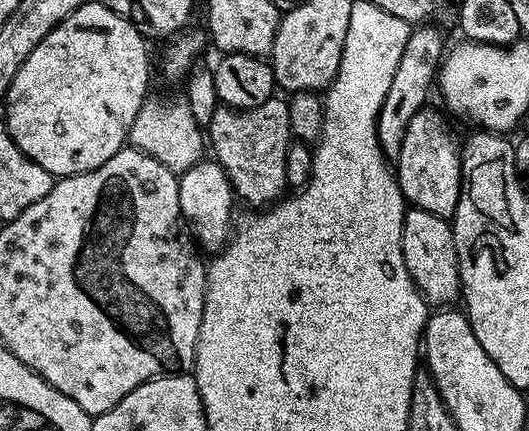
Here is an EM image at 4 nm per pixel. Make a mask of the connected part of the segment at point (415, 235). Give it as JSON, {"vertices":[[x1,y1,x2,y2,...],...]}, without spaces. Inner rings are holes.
{"vertices":[[416,208,408,209,401,232,401,252,405,256,405,268,416,290,432,307,447,308,461,298,459,261,455,247,455,231,448,219]]}

